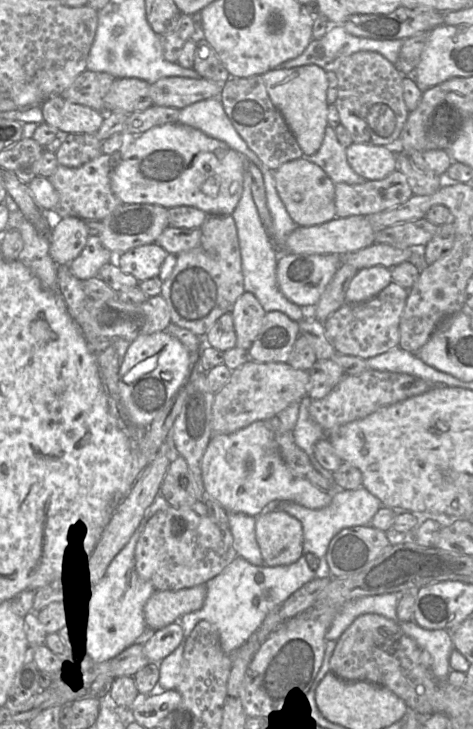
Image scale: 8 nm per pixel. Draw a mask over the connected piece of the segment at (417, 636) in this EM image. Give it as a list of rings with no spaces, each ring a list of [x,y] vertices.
[[[413,620],[400,623],[402,631],[413,638],[420,648],[430,656],[430,668],[438,679],[448,679],[451,671],[450,654],[453,650],[451,633],[445,629],[428,630]]]

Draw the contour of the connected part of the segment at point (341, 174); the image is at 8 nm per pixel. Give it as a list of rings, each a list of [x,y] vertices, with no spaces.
[[[329,125],[325,129],[319,150],[313,155],[303,157],[321,167],[335,184],[361,184],[366,181],[348,164],[346,148],[340,144],[334,128]]]

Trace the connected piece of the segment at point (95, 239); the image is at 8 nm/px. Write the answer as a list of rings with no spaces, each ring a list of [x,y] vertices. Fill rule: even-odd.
[[[90,234],[87,242],[68,267],[71,273],[84,281],[96,277],[99,269],[107,263],[113,262],[115,254],[103,246],[97,234]]]

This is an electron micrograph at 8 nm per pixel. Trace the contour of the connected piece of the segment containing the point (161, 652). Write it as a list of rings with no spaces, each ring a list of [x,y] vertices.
[[[178,621],[157,630],[146,628],[145,638],[135,644],[142,644],[150,663],[159,663],[171,654],[183,640],[183,630]]]

